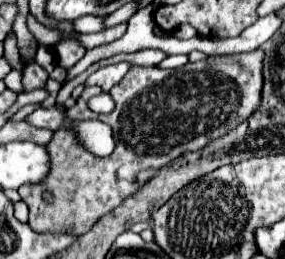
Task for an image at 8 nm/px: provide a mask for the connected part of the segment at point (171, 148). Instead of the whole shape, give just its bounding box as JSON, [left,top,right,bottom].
[19,49,263,235]

